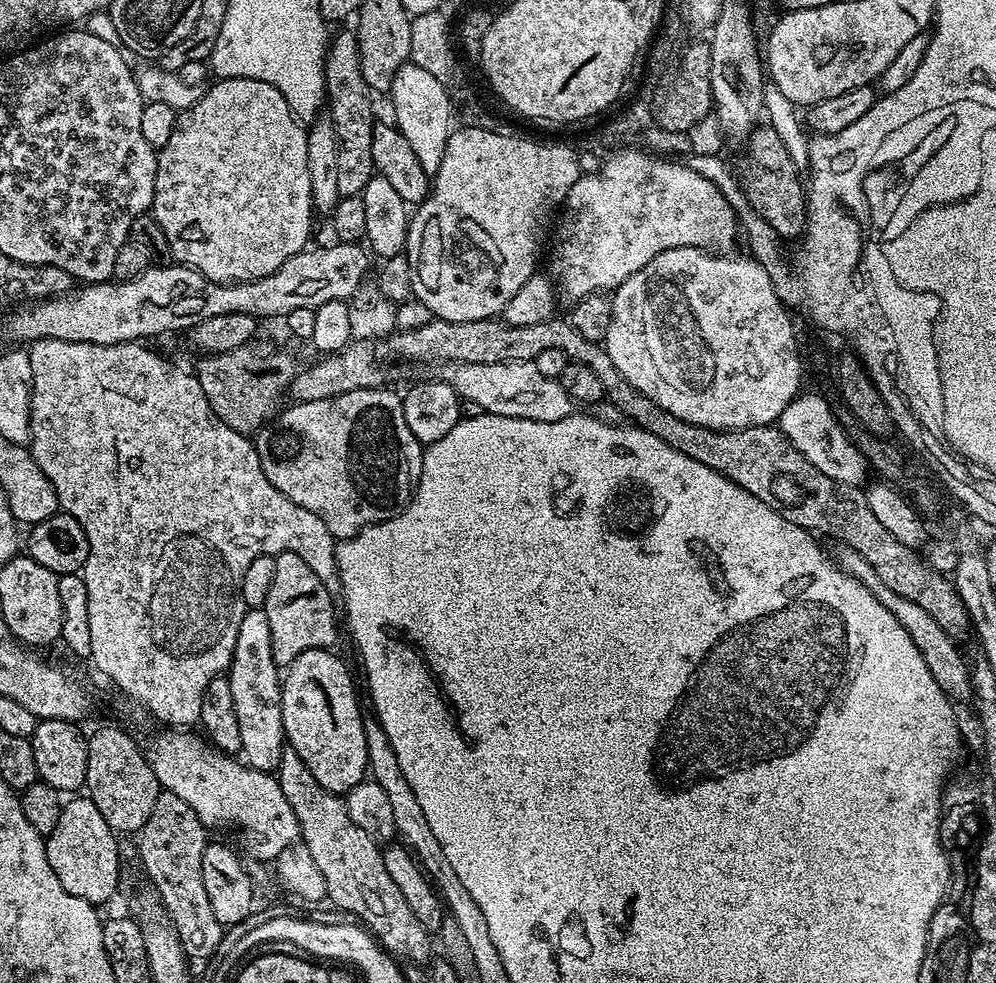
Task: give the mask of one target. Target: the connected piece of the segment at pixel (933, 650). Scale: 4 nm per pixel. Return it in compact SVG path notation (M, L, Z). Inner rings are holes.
M843 546L837 547L837 549L837 552L834 552L836 565L858 582L862 582L862 586L866 586L866 590L870 590L870 594L874 594L874 598L878 598L878 602L882 606L886 606L886 610L890 610L890 614L894 614L894 618L898 618L898 622L906 630L906 634L910 634L914 646L918 646L918 650L922 654L922 662L926 662L926 666L930 666L930 674L934 674L934 682L938 682L938 686L942 686L942 690L947 694L949 700L953 702L971 701L974 693L970 664L969 661L964 661L963 654L956 649L957 641L948 636L946 630L942 630L942 626L938 626L938 622L934 622L934 618L930 618L930 614L926 614L926 610L922 610L922 606L917 606L915 602L906 602L906 598L894 594L894 590L890 590L890 586L886 586L886 582L882 582L882 578L878 578L878 574L874 574L874 566L870 566L870 562L866 562L866 558L862 558L862 554L858 554L858 550Z

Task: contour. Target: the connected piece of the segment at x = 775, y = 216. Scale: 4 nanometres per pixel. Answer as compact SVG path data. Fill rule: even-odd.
M760 126L746 142L746 166L740 172L740 183L751 207L770 224L781 239L797 239L807 223L807 199L800 170L794 166L789 151L771 126Z

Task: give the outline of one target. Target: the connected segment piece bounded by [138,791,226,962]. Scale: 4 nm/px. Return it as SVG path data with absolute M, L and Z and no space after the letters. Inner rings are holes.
M161 791L150 818L146 818L146 826L142 826L138 833L140 864L149 882L156 887L155 895L168 912L185 956L192 962L211 961L225 943L225 925L214 918L214 910L210 910L210 898L202 882L202 854L210 843L210 836L204 832L207 832L206 825L200 821L198 814L194 814L194 810L190 810L190 806L186 806L186 802L182 802L182 798L178 798L178 794Z

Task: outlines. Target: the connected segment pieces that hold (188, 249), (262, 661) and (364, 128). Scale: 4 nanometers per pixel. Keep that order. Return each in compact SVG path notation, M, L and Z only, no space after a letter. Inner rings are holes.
M254 78L217 79L212 89L205 91L194 106L183 109L176 117L174 134L170 134L170 142L159 149L156 157L156 181L154 182L154 198L150 215L162 226L162 234L166 234L166 242L172 251L175 263L196 269L206 278L216 280L220 284L235 284L241 280L257 280L266 278L266 274L274 274L286 258L294 258L294 254L303 252L309 247L308 235L312 232L312 195L310 194L310 170L306 170L306 138L305 125L297 120L290 110L286 98L270 82L258 82Z
M249 608L238 626L238 642L234 642L234 658L226 677L234 698L234 711L238 716L241 748L239 755L248 767L275 773L282 762L284 723L282 722L282 672L274 662L274 650L270 650L270 621L263 608Z
M355 31L340 32L331 37L328 55L324 57L324 90L326 93L326 116L334 126L334 134L338 138L338 190L341 196L359 196L363 193L366 182L374 174L374 158L370 154L370 142L376 129L372 120L372 88L362 78L362 62L358 58L358 38Z

